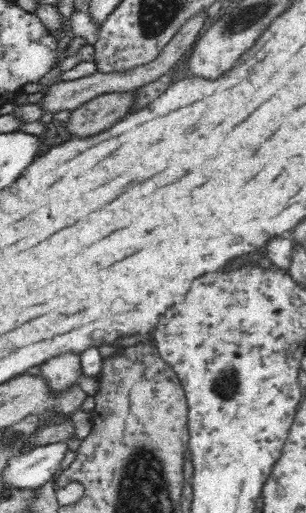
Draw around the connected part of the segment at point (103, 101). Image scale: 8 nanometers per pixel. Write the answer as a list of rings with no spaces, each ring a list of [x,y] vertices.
[[[131,91],[100,94],[70,111],[65,129],[73,139],[89,138],[121,121],[127,115],[131,104],[133,104]]]

